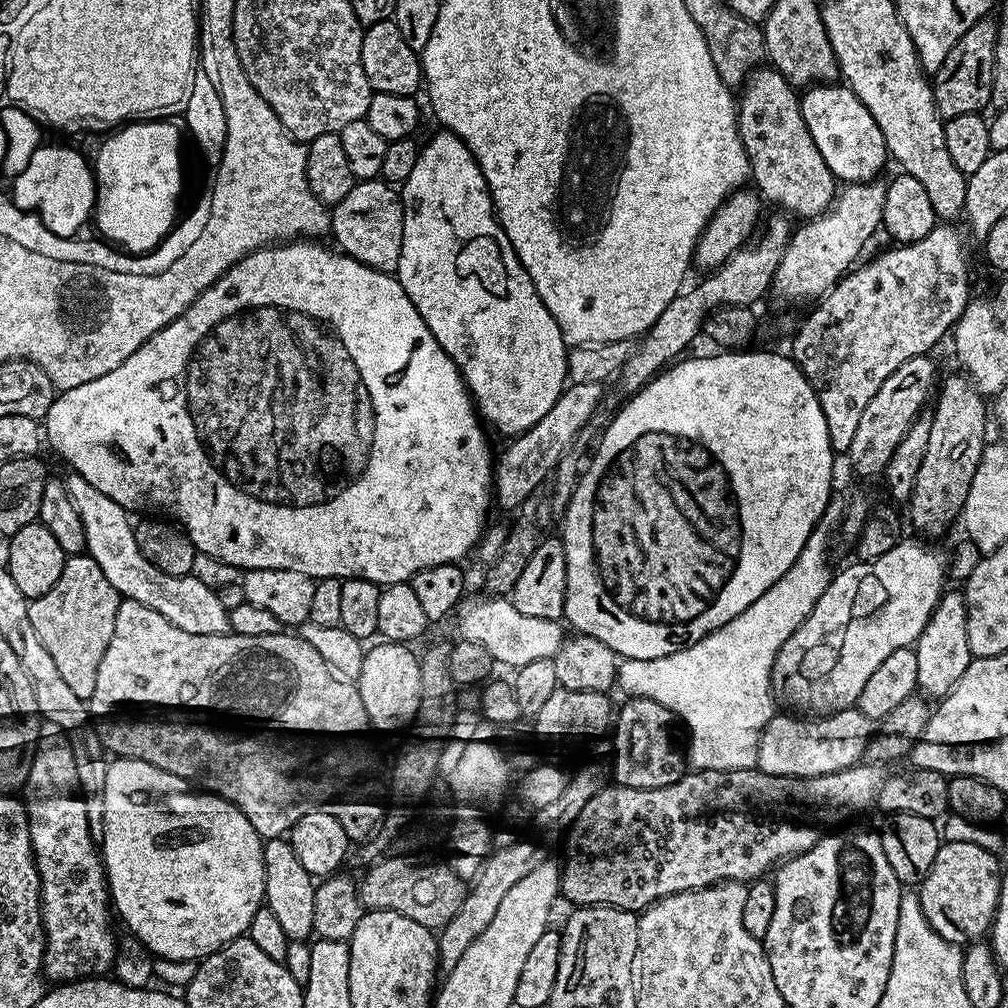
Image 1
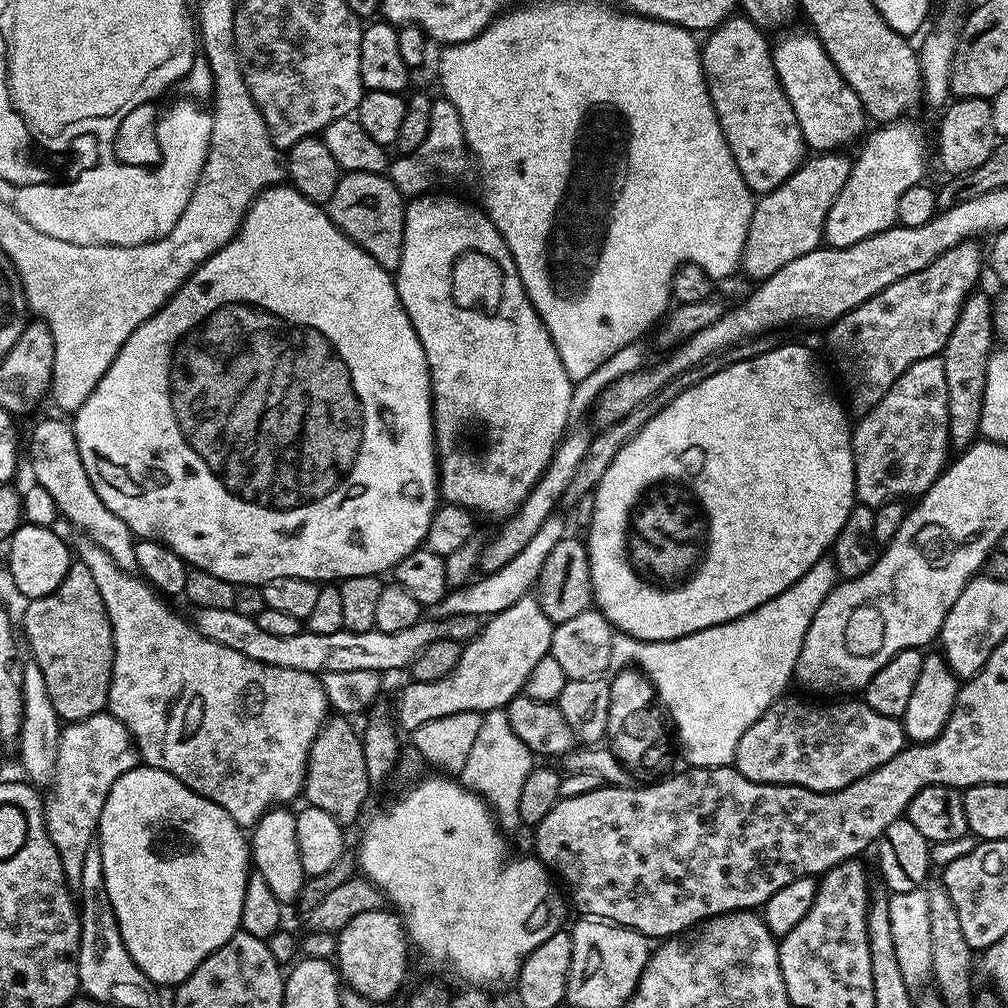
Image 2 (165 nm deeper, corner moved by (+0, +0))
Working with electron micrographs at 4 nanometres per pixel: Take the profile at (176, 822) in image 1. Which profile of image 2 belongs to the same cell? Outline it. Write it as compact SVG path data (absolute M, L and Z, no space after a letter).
M137 766L130 769L126 774L122 774L122 778L118 778L118 782L114 782L114 786L110 790L110 794L102 806L100 827L98 829L98 843L102 850L102 874L104 875L106 894L110 898L110 906L114 906L114 914L118 918L122 942L126 946L126 950L130 950L130 958L134 958L138 970L142 970L142 974L146 974L146 978L150 978L153 984L157 986L178 986L187 976L194 974L194 970L198 970L198 966L201 962L210 954L214 954L214 950L221 948L233 934L241 931L240 919L242 918L242 898L246 898L246 886L248 885L248 874L250 871L249 837L246 835L245 829L240 828L238 822L234 822L234 818L230 818L230 814L226 814L226 810L222 810L222 806L218 806L213 800L209 800L207 796L199 796L194 790L190 790L186 787L181 780L174 778L174 774L166 774L166 770L158 770L157 768L149 768L147 766Z

